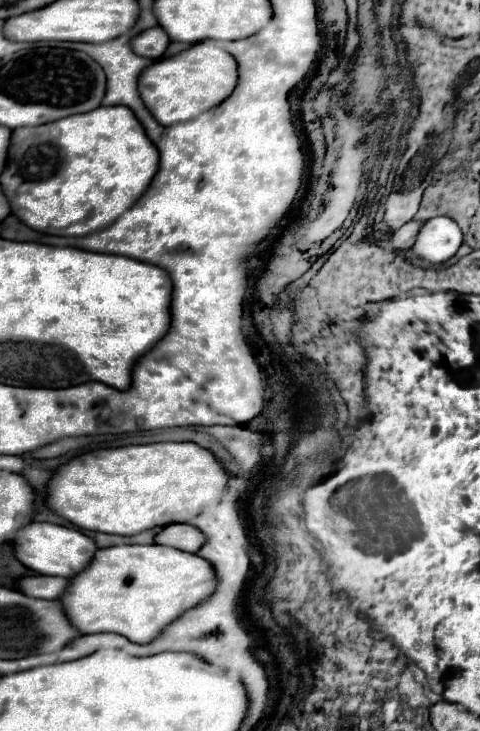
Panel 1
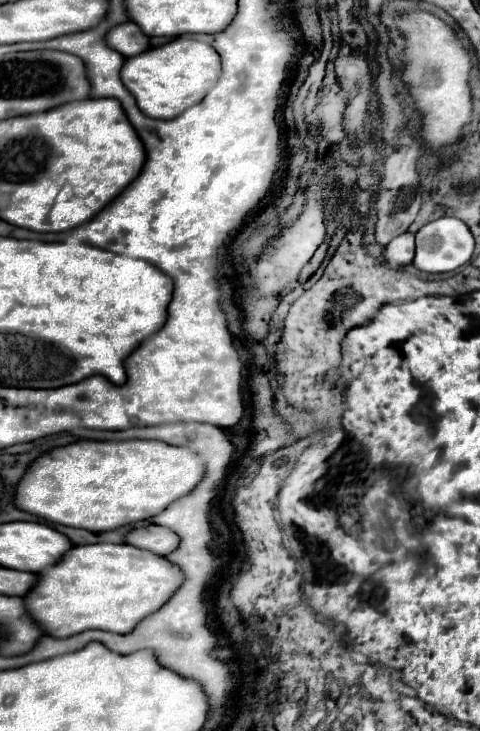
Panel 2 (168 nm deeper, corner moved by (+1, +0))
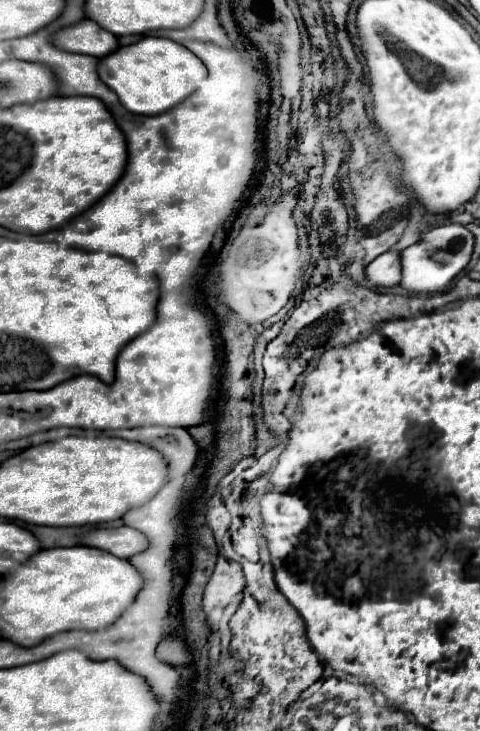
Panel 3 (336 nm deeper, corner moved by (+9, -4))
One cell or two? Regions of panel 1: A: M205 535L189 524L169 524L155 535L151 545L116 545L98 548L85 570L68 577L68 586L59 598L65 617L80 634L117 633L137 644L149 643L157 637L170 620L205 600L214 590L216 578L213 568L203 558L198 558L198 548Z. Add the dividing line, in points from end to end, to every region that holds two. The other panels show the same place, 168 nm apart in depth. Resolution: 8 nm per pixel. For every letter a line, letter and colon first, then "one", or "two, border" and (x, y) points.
A: two, border (154, 544), (172, 546), (196, 554)

